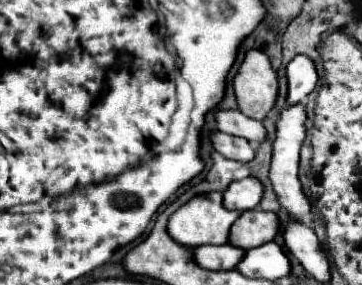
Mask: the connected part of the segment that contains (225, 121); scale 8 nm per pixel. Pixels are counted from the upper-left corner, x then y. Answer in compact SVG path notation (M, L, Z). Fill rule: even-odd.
M218 109L218 111L214 111L214 115L216 115L216 127L222 133L236 135L236 137L244 137L252 145L256 145L262 139L266 139L264 125L260 121L252 119L252 117L246 117L238 109Z

